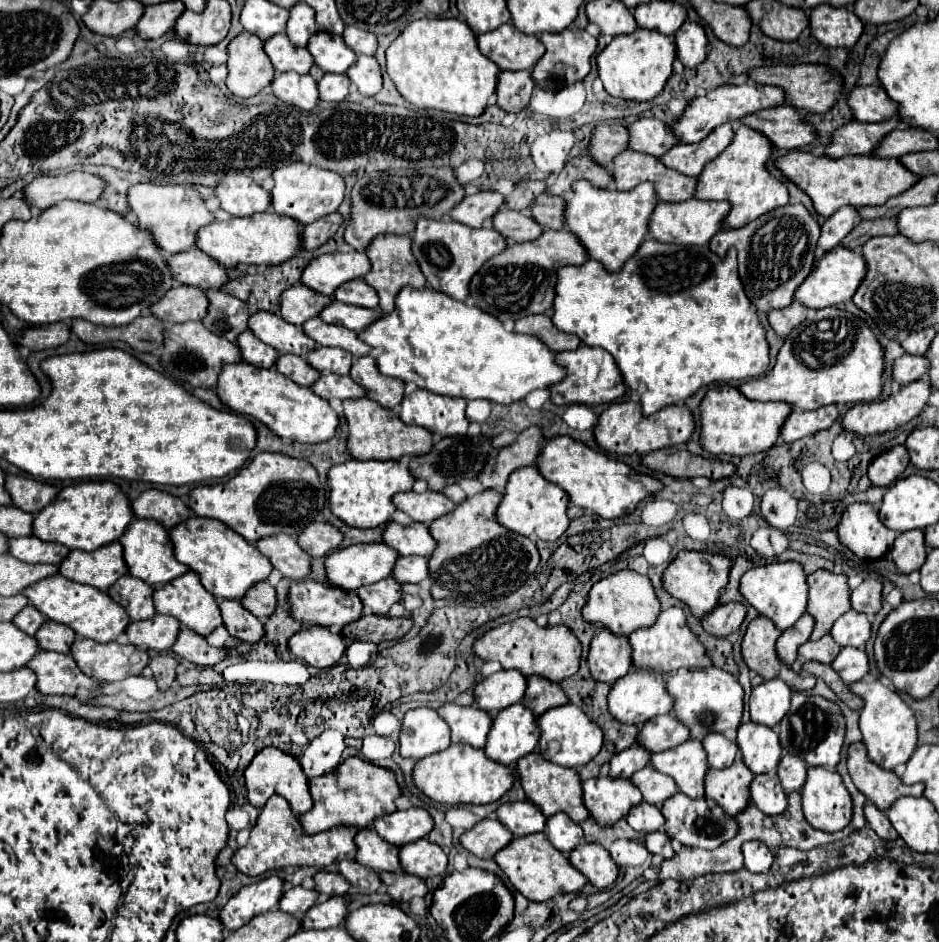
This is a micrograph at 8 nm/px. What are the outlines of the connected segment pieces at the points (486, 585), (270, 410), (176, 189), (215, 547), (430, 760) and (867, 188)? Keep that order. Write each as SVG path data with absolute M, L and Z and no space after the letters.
M481 491L467 497L451 513L429 525L429 533L437 541L437 547L429 557L433 599L449 599L461 605L481 605L515 591L523 585L523 579L535 571L539 565L535 543L495 523L495 509L499 507L499 501L501 493Z
M245 361L223 367L217 381L217 395L221 403L227 405L231 411L249 415L261 421L263 425L267 425L275 435L281 435L297 443L329 441L335 435L335 429L339 423L339 417L329 407L329 403L313 395L311 389L299 387L297 383L293 383L291 379L285 379L285 375L273 369L253 367Z
M139 183L127 191L129 209L137 215L137 227L149 231L155 245L165 253L181 253L195 247L199 227L213 221L211 211L205 207L201 195L195 189L181 185L151 185Z
M189 517L169 531L175 559L187 565L193 573L199 575L201 585L215 595L235 595L235 597L215 597L215 599L241 599L247 589L271 573L271 563L265 559L255 545L241 539L233 529L225 527L221 521L205 517Z
M451 743L445 751L421 759L415 767L413 779L421 791L433 801L447 805L487 805L499 801L515 783L517 773L501 763L487 759L483 749L475 749L467 743Z
M789 151L787 155L775 159L775 167L801 191L805 191L813 207L819 215L829 217L839 207L851 205L881 205L883 201L901 195L907 191L913 183L917 183L917 175L909 175L897 159L877 159L869 155L857 155L857 157L841 157L841 159L829 159L825 155L813 157L805 151Z

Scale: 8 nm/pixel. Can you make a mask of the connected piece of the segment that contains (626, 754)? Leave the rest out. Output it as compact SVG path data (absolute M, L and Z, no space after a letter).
M635 743L633 747L613 755L609 775L611 777L631 777L635 771L649 765L649 757L651 757L651 751L645 749L643 745Z

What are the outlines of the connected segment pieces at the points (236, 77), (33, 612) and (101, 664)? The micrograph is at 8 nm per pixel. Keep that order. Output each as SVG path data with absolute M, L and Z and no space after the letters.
M243 31L229 43L227 87L237 97L253 97L271 85L275 69L257 35Z
M27 605L23 611L19 611L19 613L15 615L13 625L15 625L15 627L19 627L19 629L21 629L23 633L27 633L27 635L35 635L43 621L45 621L45 617L43 617L41 613L37 613L37 609L35 609L35 607Z
M75 639L71 645L71 655L85 675L103 683L139 675L149 663L147 651L141 651L131 643L121 645L115 641L103 645L91 639Z

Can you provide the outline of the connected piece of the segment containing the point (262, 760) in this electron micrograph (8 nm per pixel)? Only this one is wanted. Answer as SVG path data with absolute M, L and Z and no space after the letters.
M267 747L263 751L259 751L253 761L249 763L249 767L245 769L245 783L247 783L247 799L251 805L255 807L263 807L267 803L269 797L273 795L281 795L289 801L291 809L295 815L303 815L305 811L309 811L313 807L313 799L309 793L309 783L307 783L307 775L303 773L299 761L289 755L283 753L281 749L275 747Z

